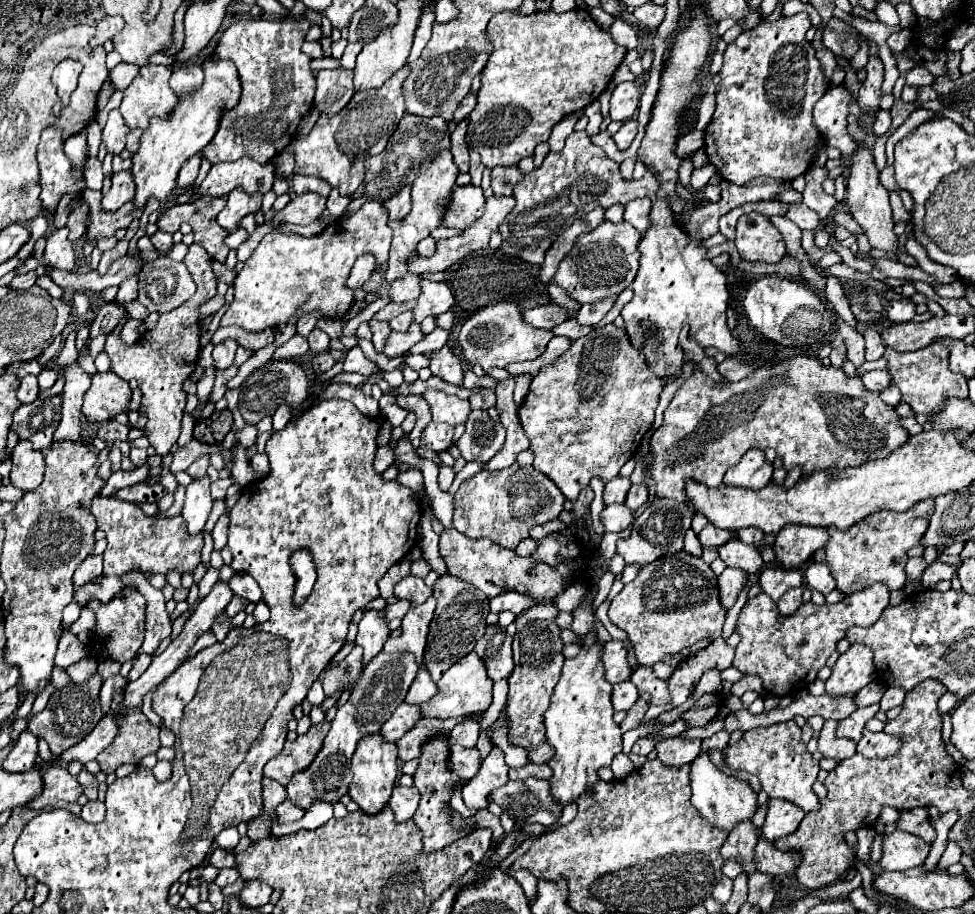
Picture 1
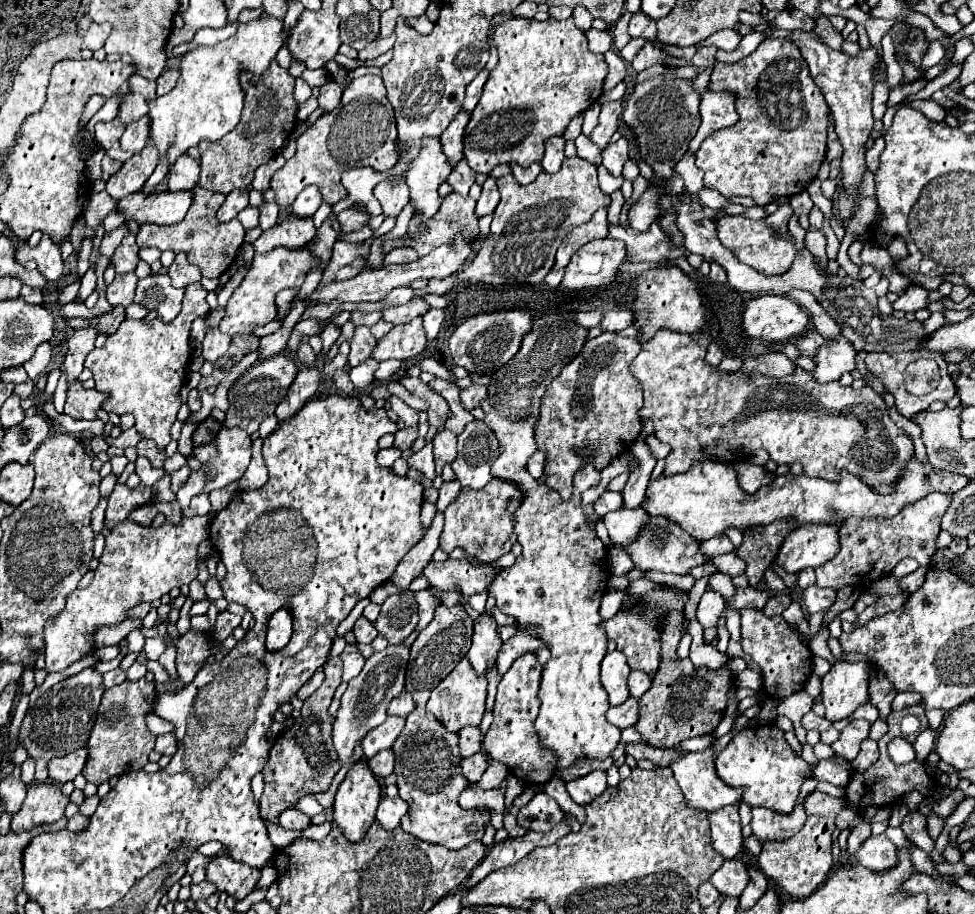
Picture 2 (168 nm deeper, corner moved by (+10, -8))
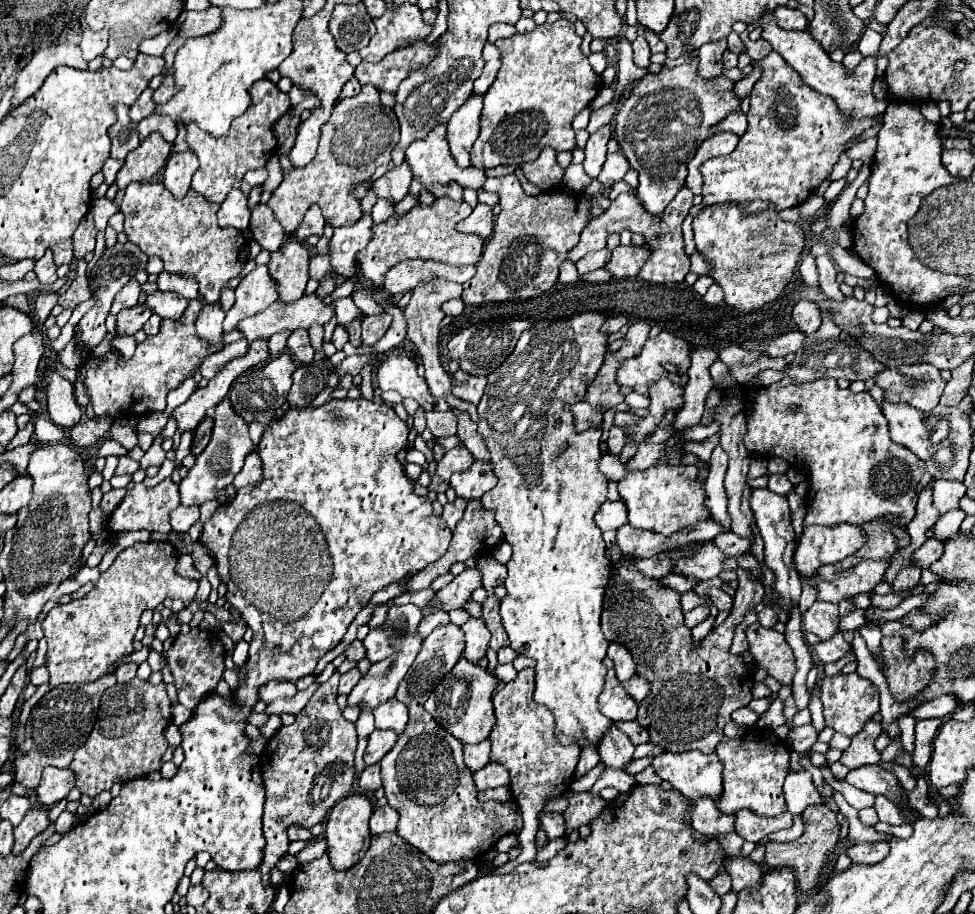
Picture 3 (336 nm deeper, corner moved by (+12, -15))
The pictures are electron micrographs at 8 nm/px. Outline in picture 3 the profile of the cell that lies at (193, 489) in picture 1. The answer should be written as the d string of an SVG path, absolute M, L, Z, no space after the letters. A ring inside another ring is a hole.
M223 398L215 410L217 412L215 412L215 426L213 426L211 440L209 440L207 448L195 458L195 466L189 468L187 476L179 484L179 494L181 494L183 506L193 506L193 504L203 504L205 500L215 500L217 492L233 482L235 474L243 466L245 456L249 452L253 452L253 448L255 448L255 444L249 438L247 422L233 410L229 398Z

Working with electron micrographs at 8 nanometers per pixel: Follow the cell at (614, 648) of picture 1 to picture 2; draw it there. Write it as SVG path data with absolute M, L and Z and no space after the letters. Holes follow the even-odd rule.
M611 651L601 661L601 683L605 691L609 693L611 705L621 705L627 697L627 677L629 677L629 665L625 661L625 655L621 651Z

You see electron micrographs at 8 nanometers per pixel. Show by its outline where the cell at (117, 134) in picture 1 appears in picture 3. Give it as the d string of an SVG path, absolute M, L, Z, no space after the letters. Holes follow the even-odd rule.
M115 104L113 110L117 114L117 120L109 128L109 138L113 142L111 156L117 160L125 160L125 156L139 146L139 132L133 120L129 118L129 106Z

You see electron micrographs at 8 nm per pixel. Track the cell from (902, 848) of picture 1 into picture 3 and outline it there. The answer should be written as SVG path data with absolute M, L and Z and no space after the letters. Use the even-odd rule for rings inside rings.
M885 840L879 842L857 842L847 848L847 856L853 864L877 864L889 852L889 844Z

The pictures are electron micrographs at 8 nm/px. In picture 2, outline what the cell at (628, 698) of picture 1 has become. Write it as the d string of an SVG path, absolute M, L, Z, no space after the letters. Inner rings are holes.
M629 697L625 703L621 703L617 707L609 707L607 719L611 725L615 725L619 729L635 725L635 721L637 721L637 699Z

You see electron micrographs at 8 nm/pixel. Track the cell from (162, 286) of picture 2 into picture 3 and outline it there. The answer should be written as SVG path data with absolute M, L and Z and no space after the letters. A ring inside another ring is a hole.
M155 292L151 296L147 296L147 306L159 314L161 318L171 318L171 320L179 320L181 314L185 312L189 300L173 294L173 292Z

